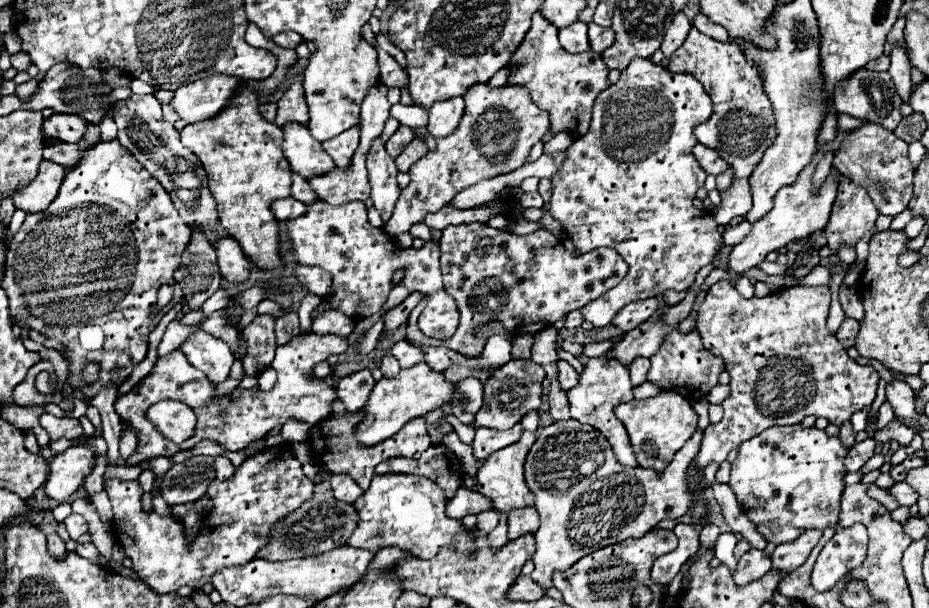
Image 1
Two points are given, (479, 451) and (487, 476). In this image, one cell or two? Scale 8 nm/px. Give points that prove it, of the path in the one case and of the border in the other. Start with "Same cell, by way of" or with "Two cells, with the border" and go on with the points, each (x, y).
Two cells, with the border (487, 459), (494, 452), (510, 447), (510, 444), (518, 443), (518, 440), (521, 440), (523, 432), (521, 423)

